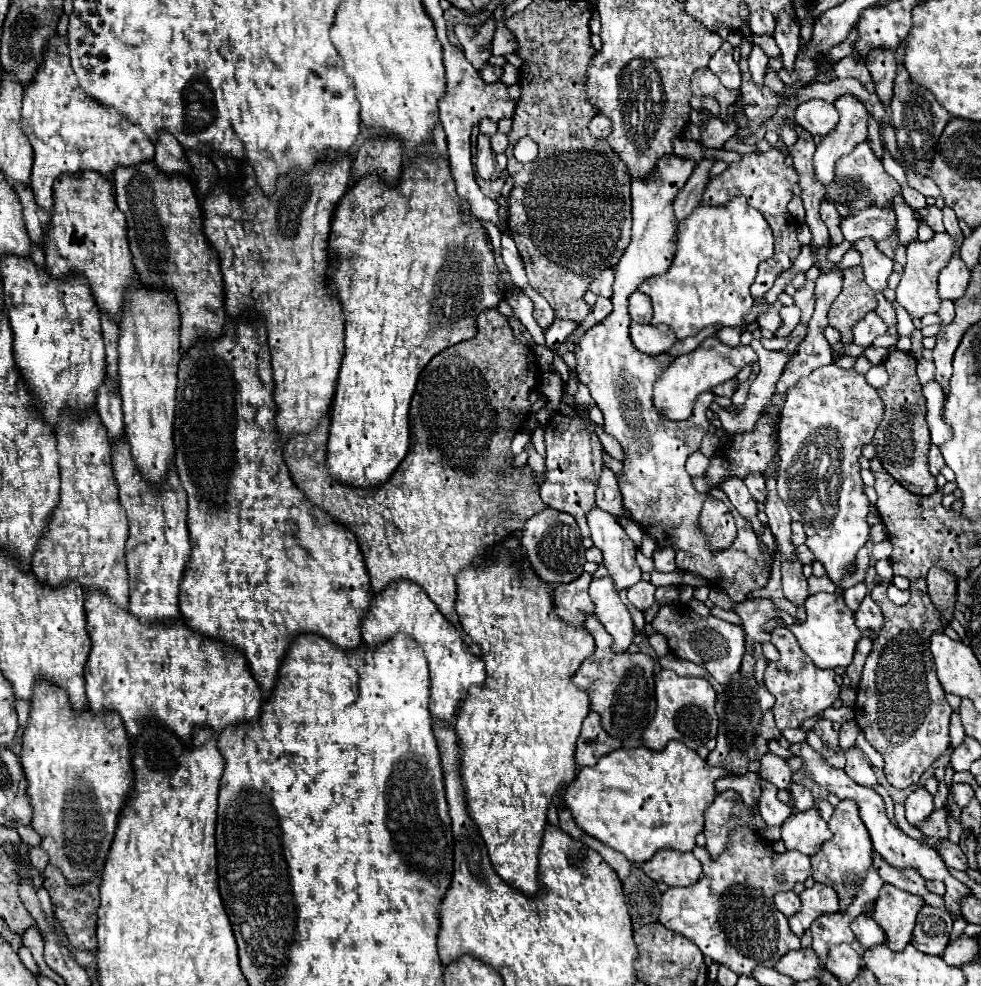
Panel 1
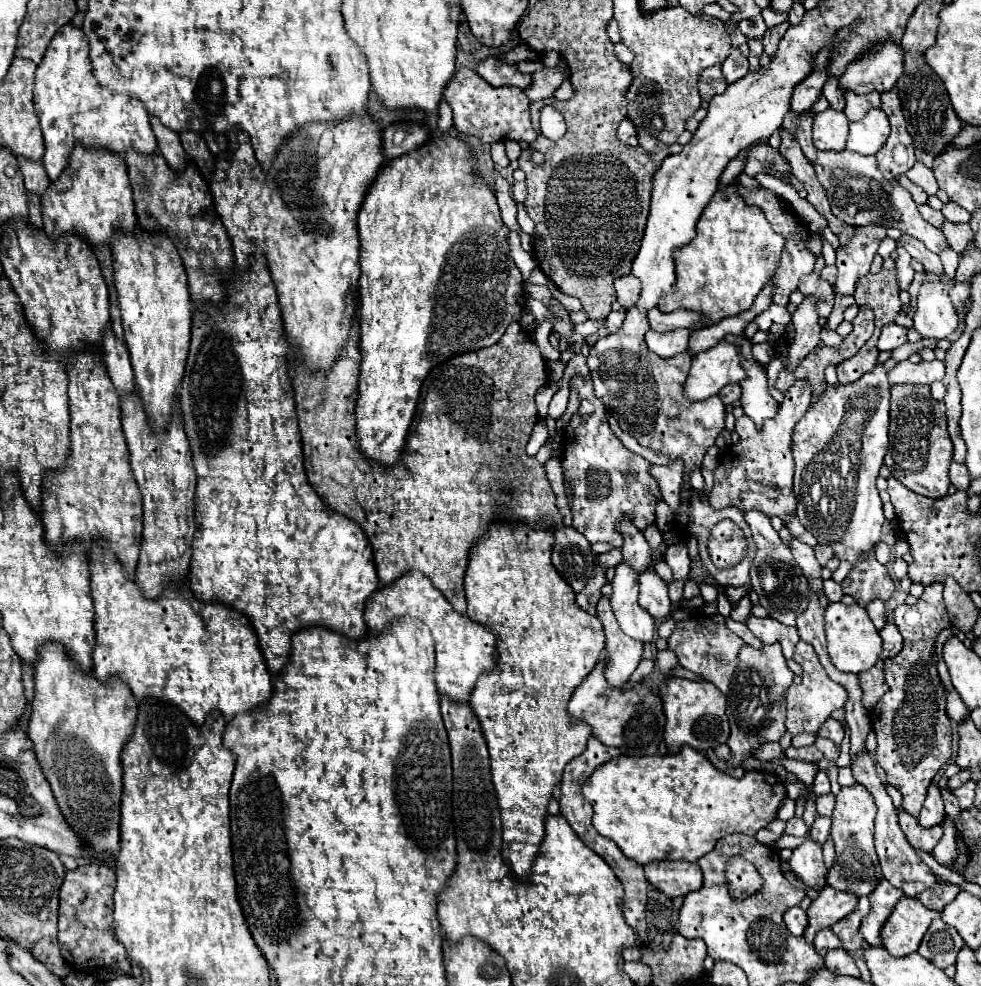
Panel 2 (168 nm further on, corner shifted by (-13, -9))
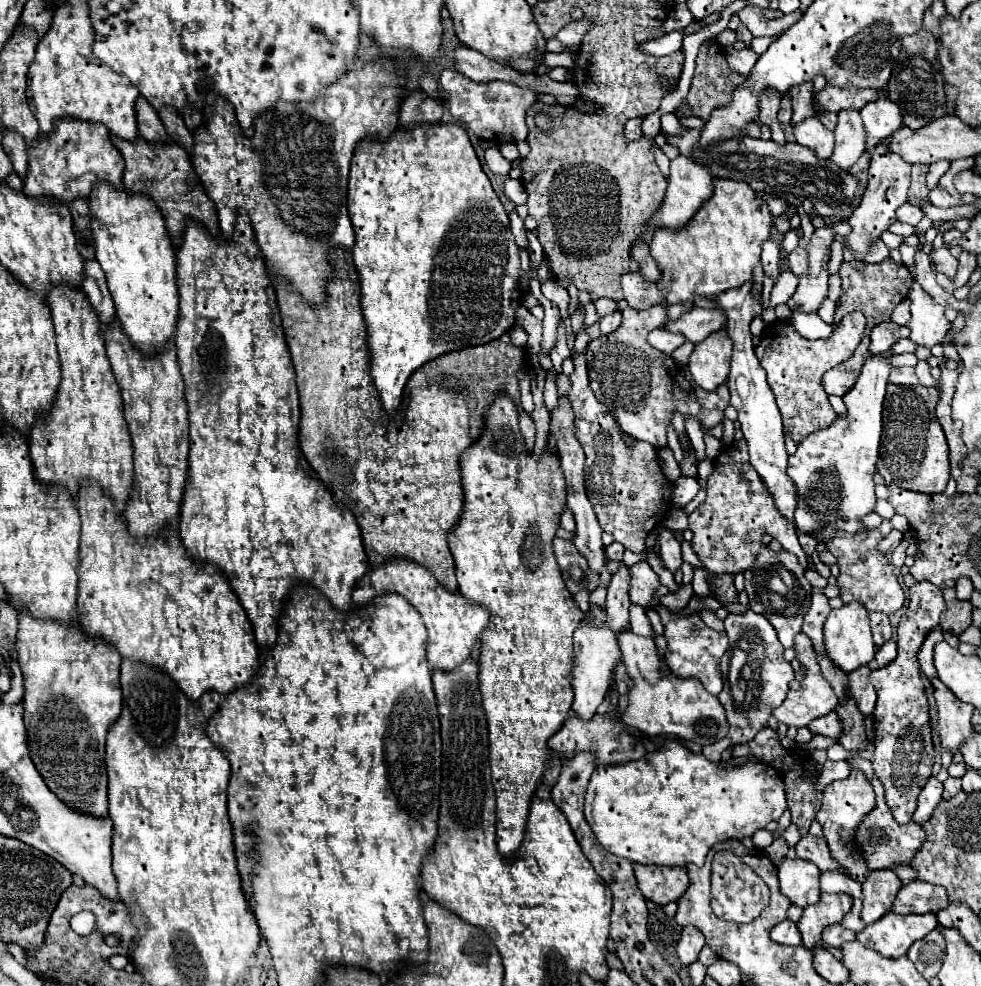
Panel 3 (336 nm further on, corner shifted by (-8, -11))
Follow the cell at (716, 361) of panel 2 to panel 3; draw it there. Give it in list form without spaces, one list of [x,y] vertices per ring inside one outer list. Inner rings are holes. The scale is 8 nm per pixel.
[[[726,331],[712,333],[704,341],[696,343],[688,359],[688,371],[694,385],[706,391],[714,391],[718,385],[726,383],[730,371],[730,357],[732,341],[728,339]]]

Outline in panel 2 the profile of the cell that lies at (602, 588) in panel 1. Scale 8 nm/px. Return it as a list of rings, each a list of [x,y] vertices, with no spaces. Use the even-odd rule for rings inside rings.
[[[603,597],[595,609],[605,631],[605,653],[603,653],[603,657],[607,659],[605,679],[611,689],[619,689],[623,683],[627,683],[631,673],[637,669],[641,661],[643,645],[623,635],[623,631],[619,631],[617,619],[611,611],[607,597]]]

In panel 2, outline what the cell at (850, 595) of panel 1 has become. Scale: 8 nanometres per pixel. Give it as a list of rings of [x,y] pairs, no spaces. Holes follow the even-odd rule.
[[[871,601],[871,603],[867,605],[867,613],[869,613],[869,617],[871,617],[871,621],[873,621],[873,625],[875,625],[877,629],[881,629],[881,627],[887,623],[885,603],[883,603],[883,601]]]

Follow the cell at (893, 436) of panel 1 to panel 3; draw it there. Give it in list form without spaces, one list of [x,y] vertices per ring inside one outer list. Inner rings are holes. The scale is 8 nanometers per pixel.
[[[892,383],[888,385],[884,399],[884,431],[880,441],[880,457],[876,465],[886,485],[898,485],[900,489],[928,495],[944,493],[946,483],[950,479],[950,465],[944,431],[934,413],[936,401],[936,387],[902,387]]]

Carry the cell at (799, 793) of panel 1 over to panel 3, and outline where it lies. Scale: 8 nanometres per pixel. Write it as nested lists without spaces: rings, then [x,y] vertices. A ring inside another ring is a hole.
[[[814,835],[802,837],[802,839],[798,841],[798,845],[796,845],[796,855],[798,855],[800,859],[808,859],[808,861],[816,863],[820,871],[830,871],[830,869],[842,871],[842,869],[838,867],[838,863],[830,857],[826,839],[822,839],[822,837],[814,837]]]

